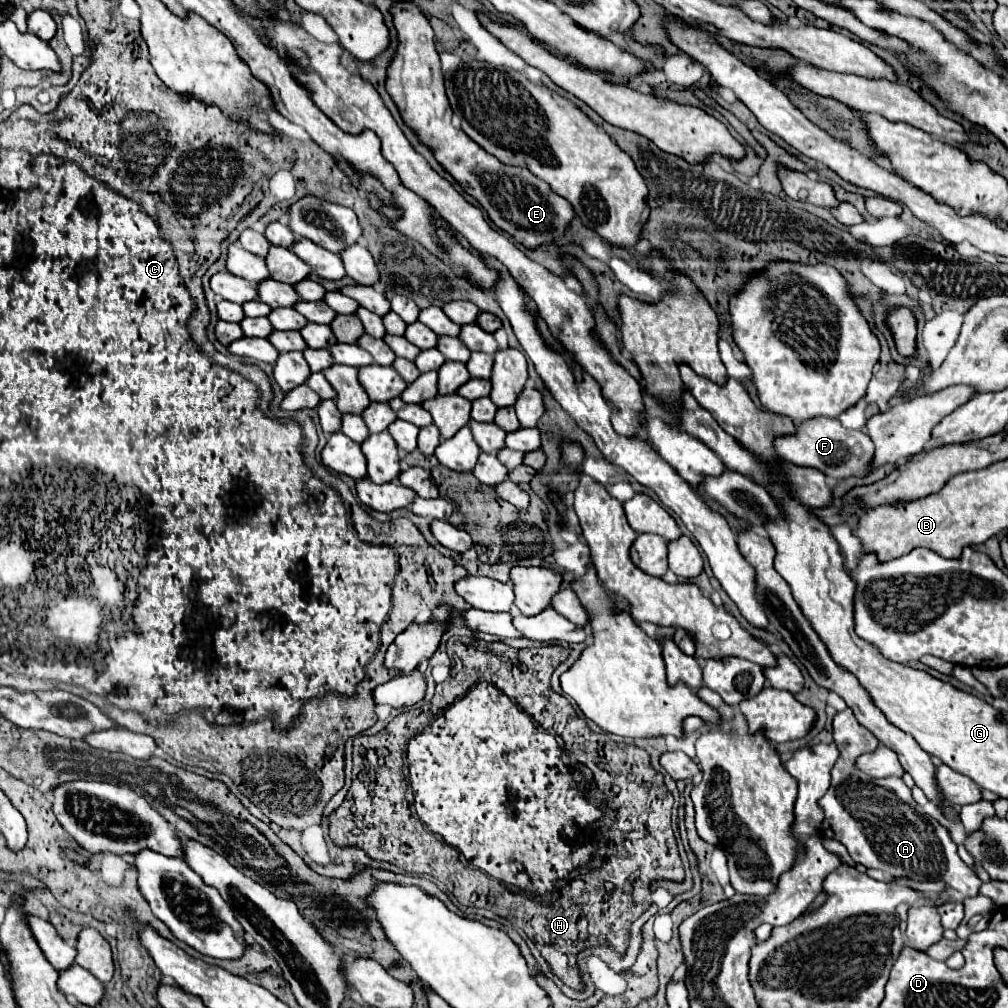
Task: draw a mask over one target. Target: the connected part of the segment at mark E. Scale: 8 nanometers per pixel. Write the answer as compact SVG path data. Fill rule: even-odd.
M409 1L395 3L391 7L391 13L393 13L393 23L395 23L397 37L399 37L399 47L397 47L397 55L393 57L393 61L389 65L387 91L393 97L393 101L397 103L403 121L419 135L419 139L427 147L431 147L431 151L435 153L435 159L439 163L443 163L443 167L461 183L465 193L469 193L471 197L475 197L483 205L483 209L489 213L491 221L499 229L507 231L511 237L515 237L527 249L535 249L539 245L545 245L545 243L551 243L551 241L559 239L565 233L565 225L575 215L569 201L565 201L559 195L553 195L549 185L545 185L545 181L541 181L533 173L529 173L529 169L521 169L521 167L501 163L497 157L489 155L475 141L471 141L461 129L453 127L453 123L451 123L453 113L451 113L451 107L449 107L447 95L445 95L445 85L443 85L445 81L443 81L443 73L441 73L439 53L437 53L435 43L433 43L433 29L431 29L429 21L421 13L421 9L413 3L409 3Z

